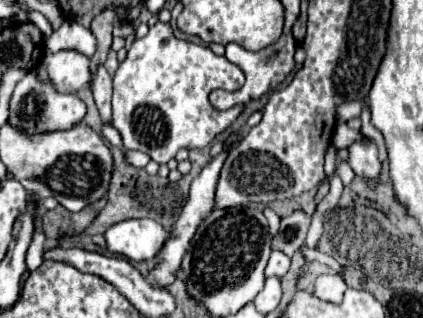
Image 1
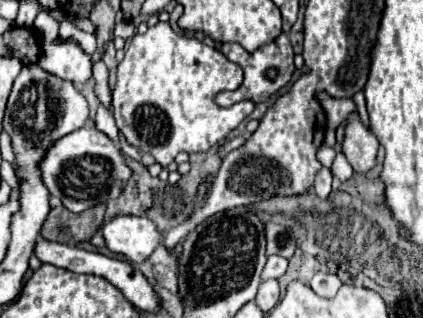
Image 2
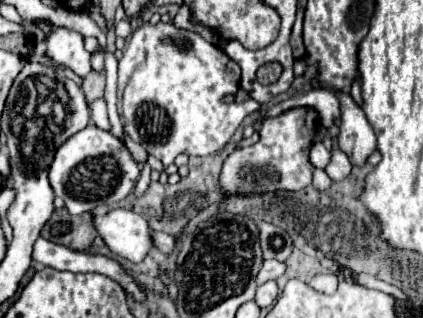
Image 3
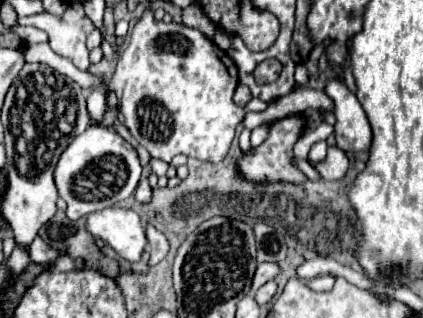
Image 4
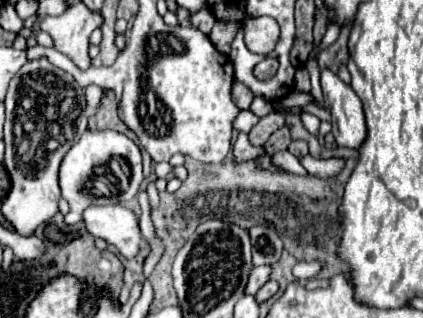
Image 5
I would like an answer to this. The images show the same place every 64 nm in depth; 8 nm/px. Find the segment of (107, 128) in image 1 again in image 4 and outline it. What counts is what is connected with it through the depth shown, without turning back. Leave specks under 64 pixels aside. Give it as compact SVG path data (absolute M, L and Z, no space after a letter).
M92 90L86 98L88 102L88 112L94 120L102 122L104 118L104 110L106 110L106 92L100 92L100 90Z

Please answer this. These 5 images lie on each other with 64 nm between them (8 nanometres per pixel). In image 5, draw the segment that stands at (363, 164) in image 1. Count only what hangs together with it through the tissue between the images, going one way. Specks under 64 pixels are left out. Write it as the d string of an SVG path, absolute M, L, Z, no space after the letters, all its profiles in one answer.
M330 68L320 70L324 108L332 114L332 134L338 146L358 148L366 140L366 120L360 98Z

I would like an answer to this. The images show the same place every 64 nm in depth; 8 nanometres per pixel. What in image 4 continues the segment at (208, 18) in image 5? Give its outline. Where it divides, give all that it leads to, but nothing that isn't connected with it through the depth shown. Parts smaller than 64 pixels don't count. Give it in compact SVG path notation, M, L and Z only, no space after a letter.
M188 6L188 8L184 8L184 12L182 12L182 22L184 22L186 26L190 26L190 28L198 28L198 30L200 30L204 36L208 36L208 38L214 36L216 26L212 24L212 20L208 20L208 16L204 14L204 10L202 10L200 6Z

